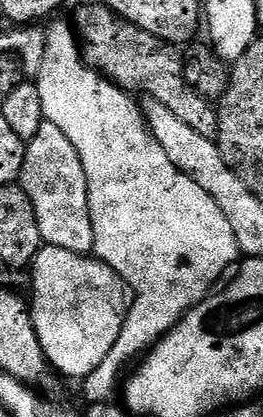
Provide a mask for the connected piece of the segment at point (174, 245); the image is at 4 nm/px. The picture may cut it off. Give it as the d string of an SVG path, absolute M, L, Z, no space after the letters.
M55 21L44 37L40 70L34 76L42 99L42 115L47 124L58 127L62 135L74 143L74 151L78 151L78 159L82 159L82 171L86 171L88 184L90 223L94 227L95 256L105 261L134 294L118 343L110 347L110 355L82 381L84 393L90 400L104 401L108 392L121 384L133 362L143 358L195 305L209 297L217 288L216 280L237 264L241 252L234 231L230 231L230 223L226 223L226 215L222 215L222 207L218 207L194 179L170 163L170 155L162 151L158 139L148 130L137 98L132 98L135 96L129 90L120 88L101 70L92 68L82 56L73 26L69 22L67 25L64 21Z

